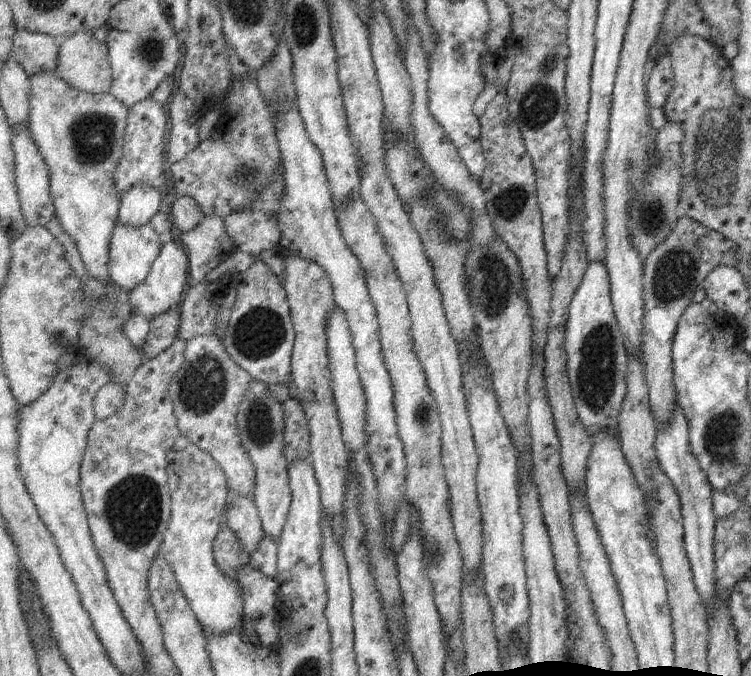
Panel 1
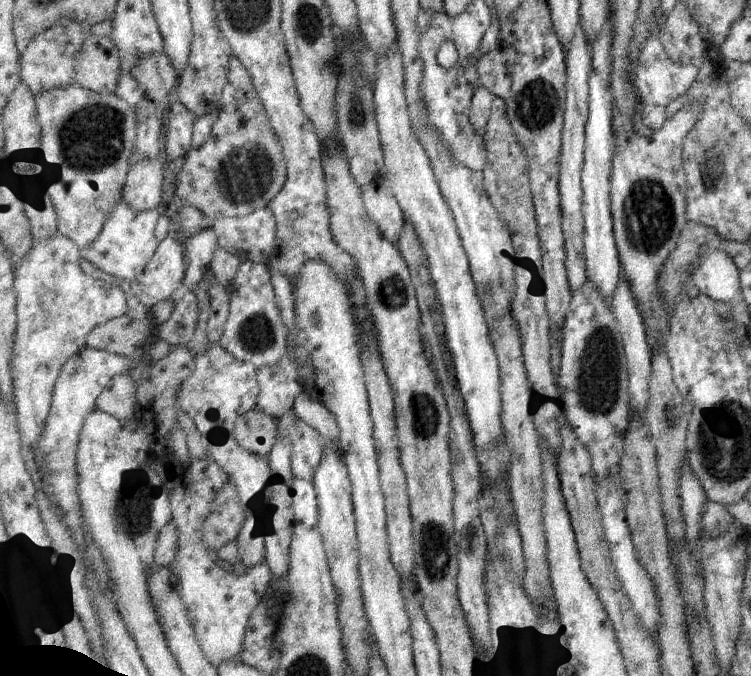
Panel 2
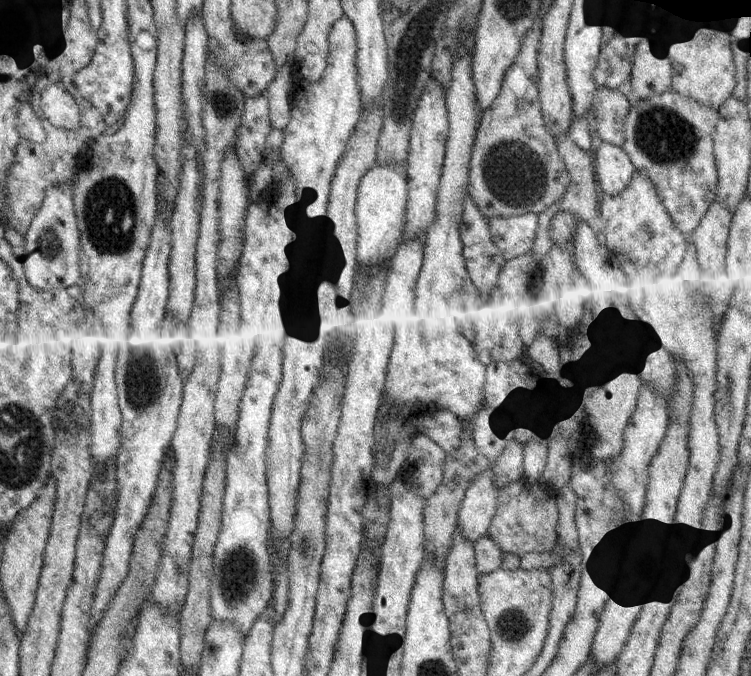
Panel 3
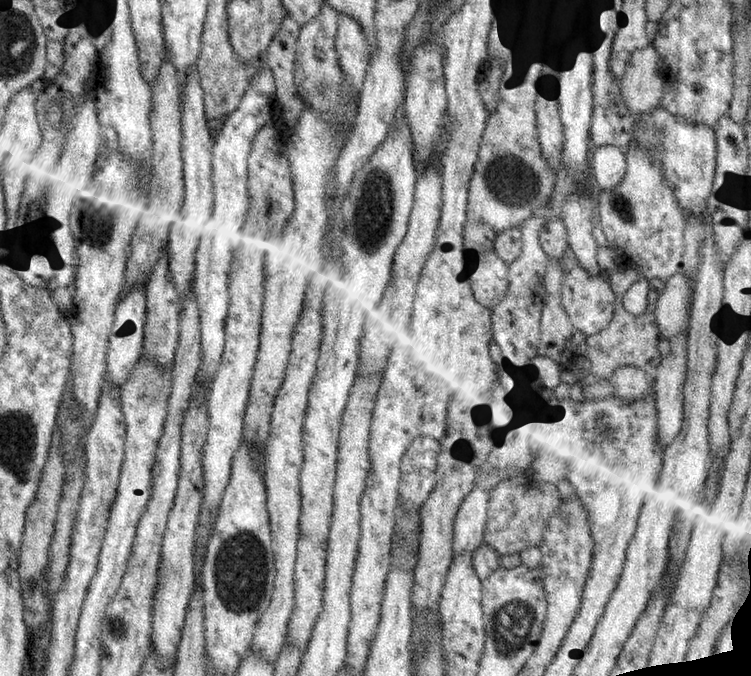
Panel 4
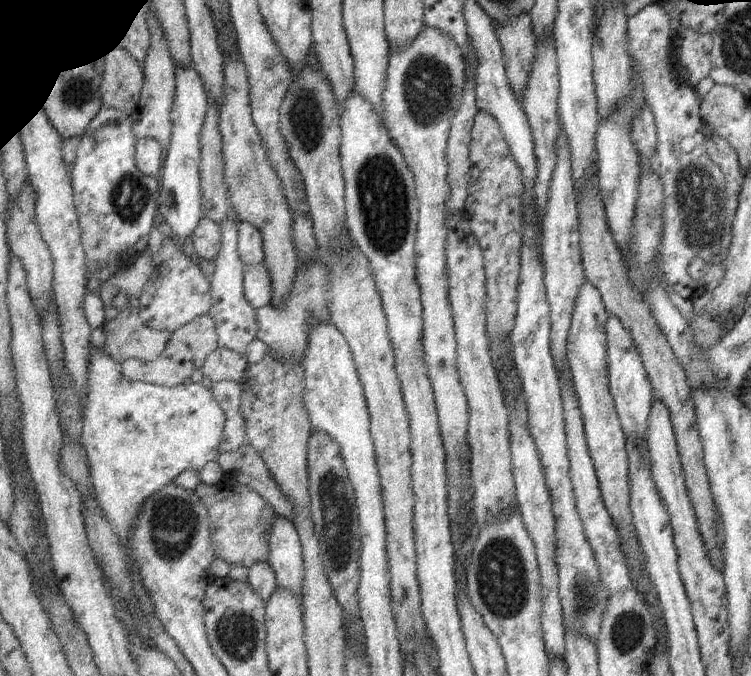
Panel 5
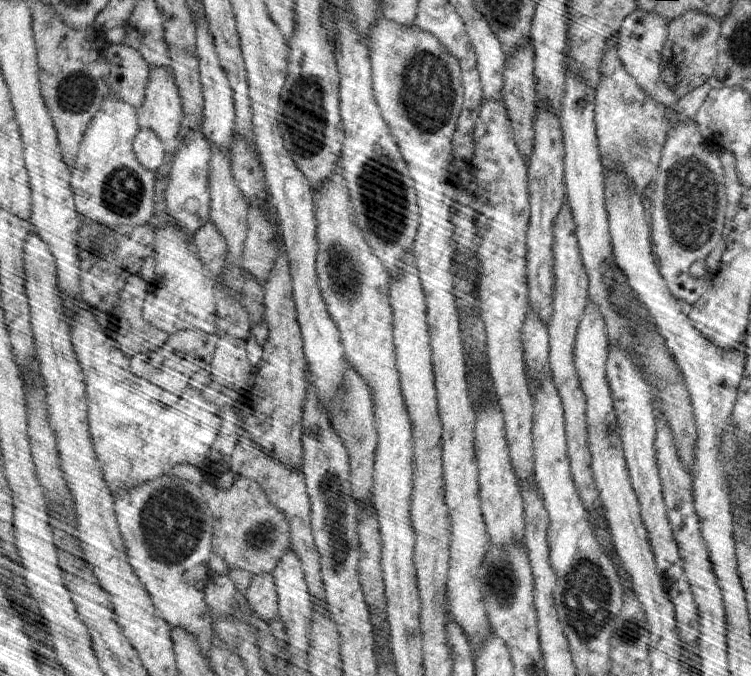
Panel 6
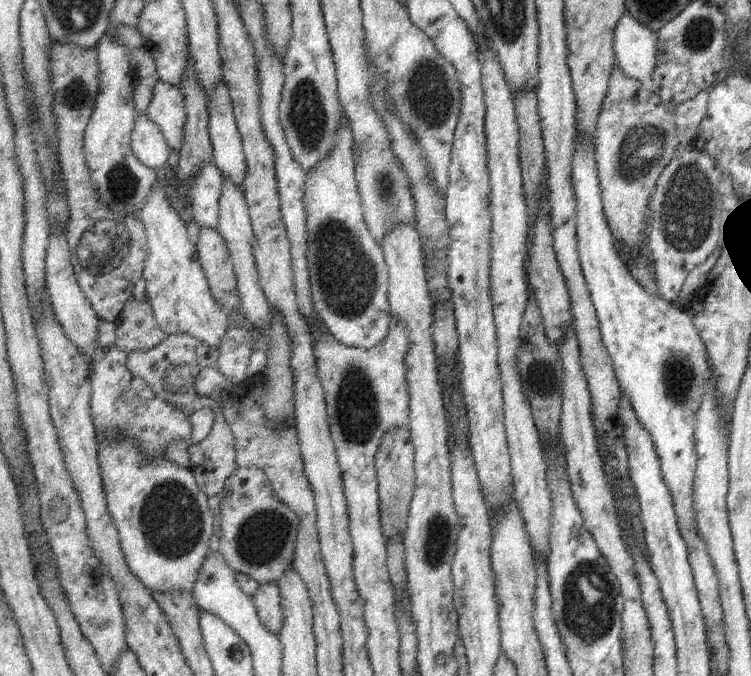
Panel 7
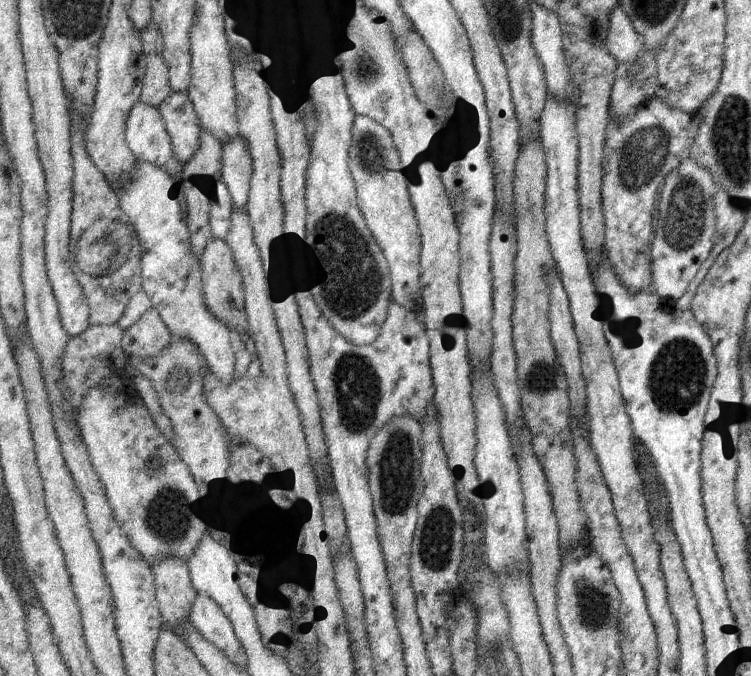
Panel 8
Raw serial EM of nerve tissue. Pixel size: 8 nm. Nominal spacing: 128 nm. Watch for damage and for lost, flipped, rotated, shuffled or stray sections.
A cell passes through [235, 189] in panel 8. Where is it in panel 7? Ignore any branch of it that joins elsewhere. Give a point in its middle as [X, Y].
[230, 157]

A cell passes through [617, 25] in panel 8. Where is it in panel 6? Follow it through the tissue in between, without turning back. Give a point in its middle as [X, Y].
[641, 36]

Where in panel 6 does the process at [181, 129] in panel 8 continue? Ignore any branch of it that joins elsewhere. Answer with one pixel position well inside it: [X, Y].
[164, 112]

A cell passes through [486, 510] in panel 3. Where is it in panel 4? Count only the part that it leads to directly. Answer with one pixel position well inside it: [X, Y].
[467, 523]

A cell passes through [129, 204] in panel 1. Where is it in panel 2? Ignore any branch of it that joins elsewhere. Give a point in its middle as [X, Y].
[144, 186]

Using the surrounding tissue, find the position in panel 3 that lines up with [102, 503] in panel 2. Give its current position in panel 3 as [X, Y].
[639, 504]

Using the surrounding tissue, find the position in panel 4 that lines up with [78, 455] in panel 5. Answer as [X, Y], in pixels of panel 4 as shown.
[679, 459]

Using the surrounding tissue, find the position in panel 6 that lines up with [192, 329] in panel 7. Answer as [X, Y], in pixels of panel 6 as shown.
[192, 329]

